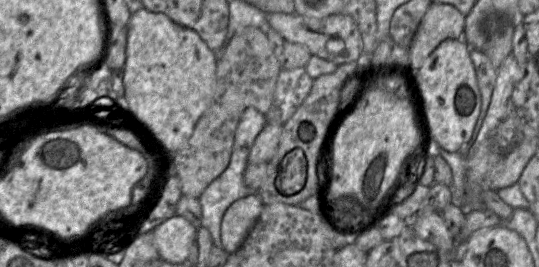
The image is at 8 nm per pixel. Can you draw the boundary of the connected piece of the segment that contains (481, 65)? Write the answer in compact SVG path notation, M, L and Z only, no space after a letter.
M470 49L470 57L475 68L477 83L481 94L481 110L471 138L458 151L464 157L467 156L482 127L496 84L498 69L493 66L491 60L481 50Z

